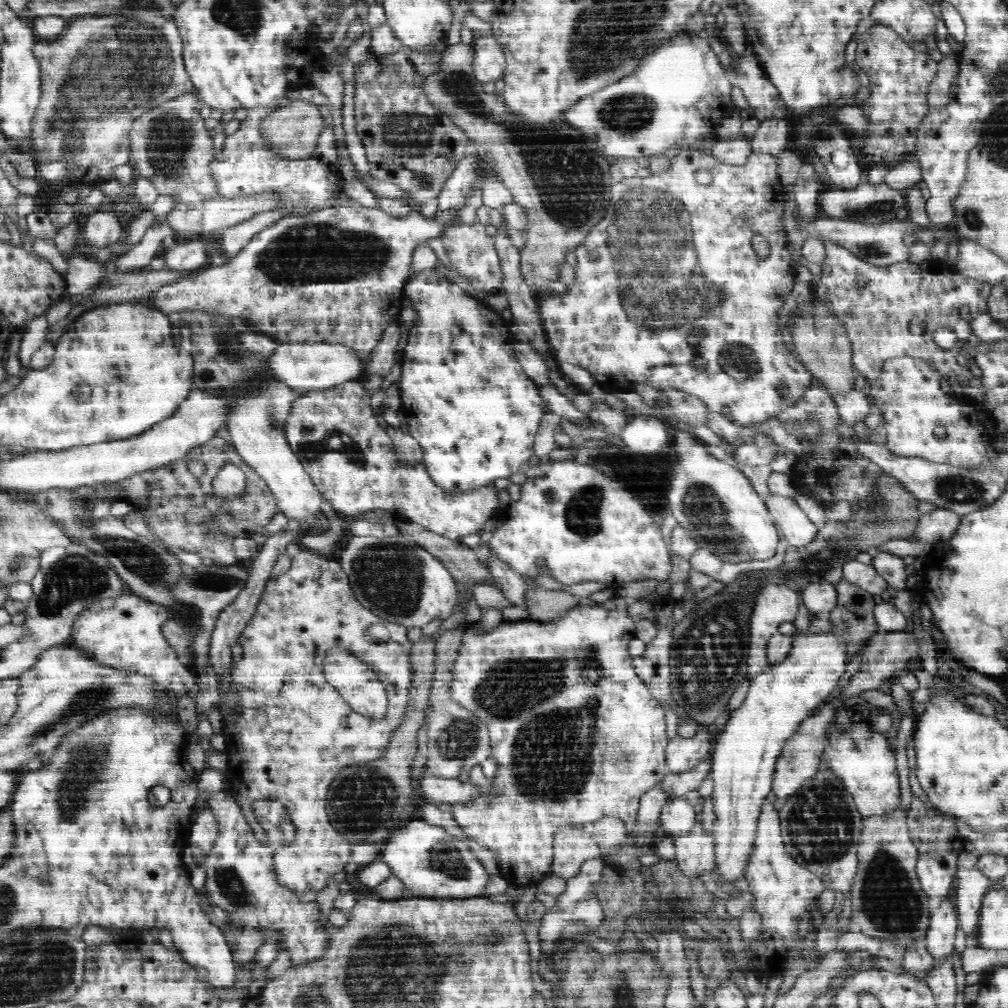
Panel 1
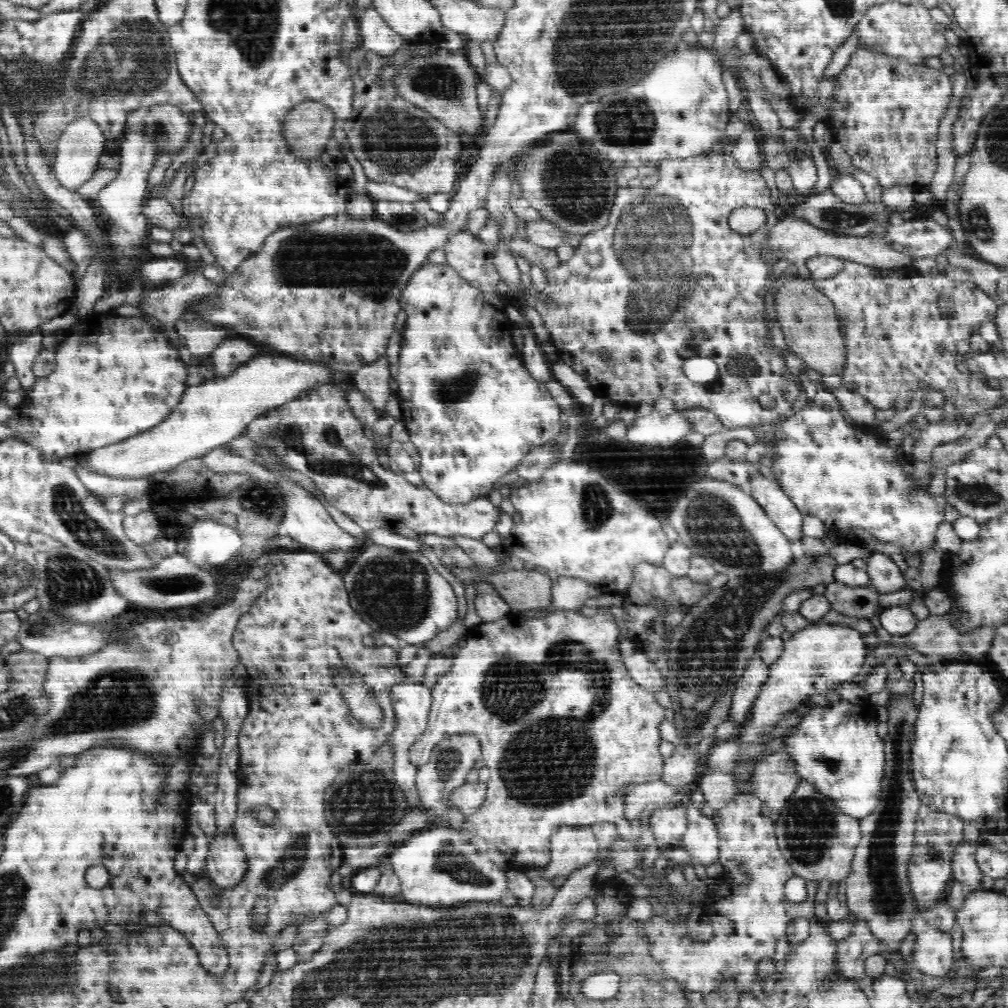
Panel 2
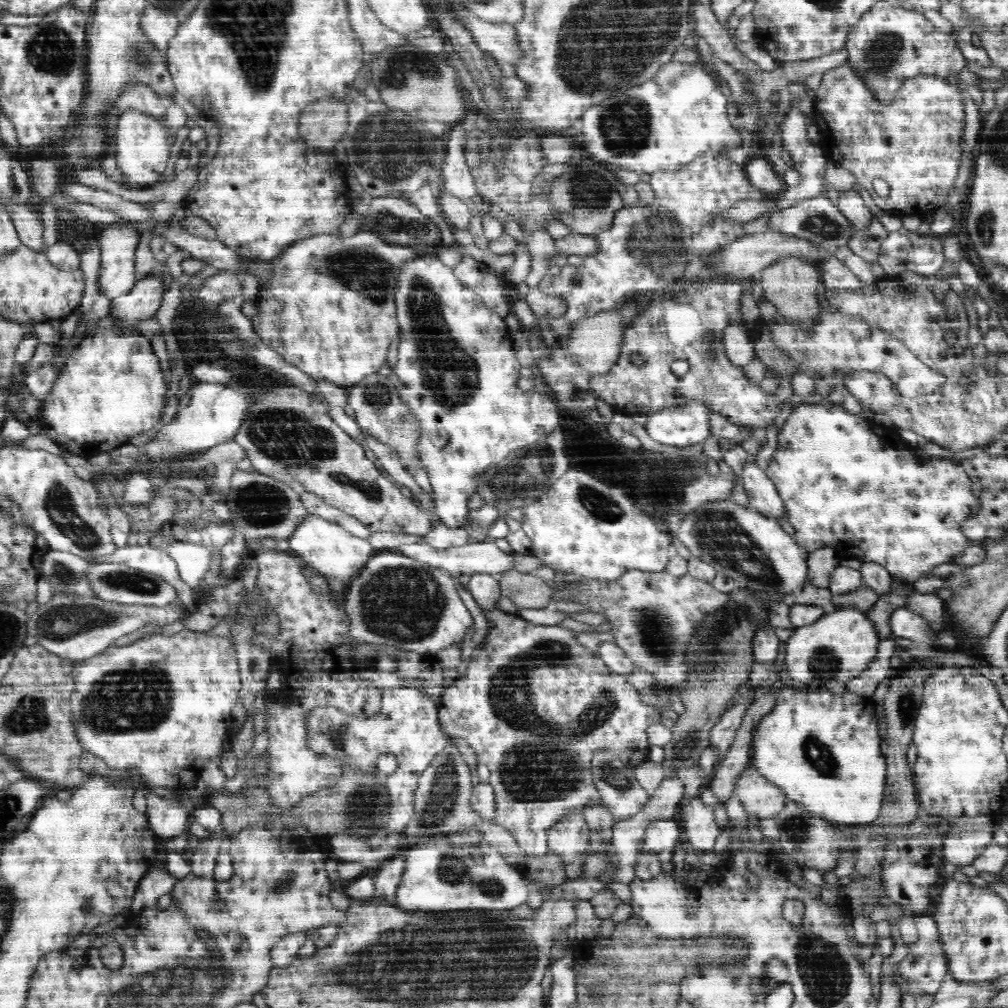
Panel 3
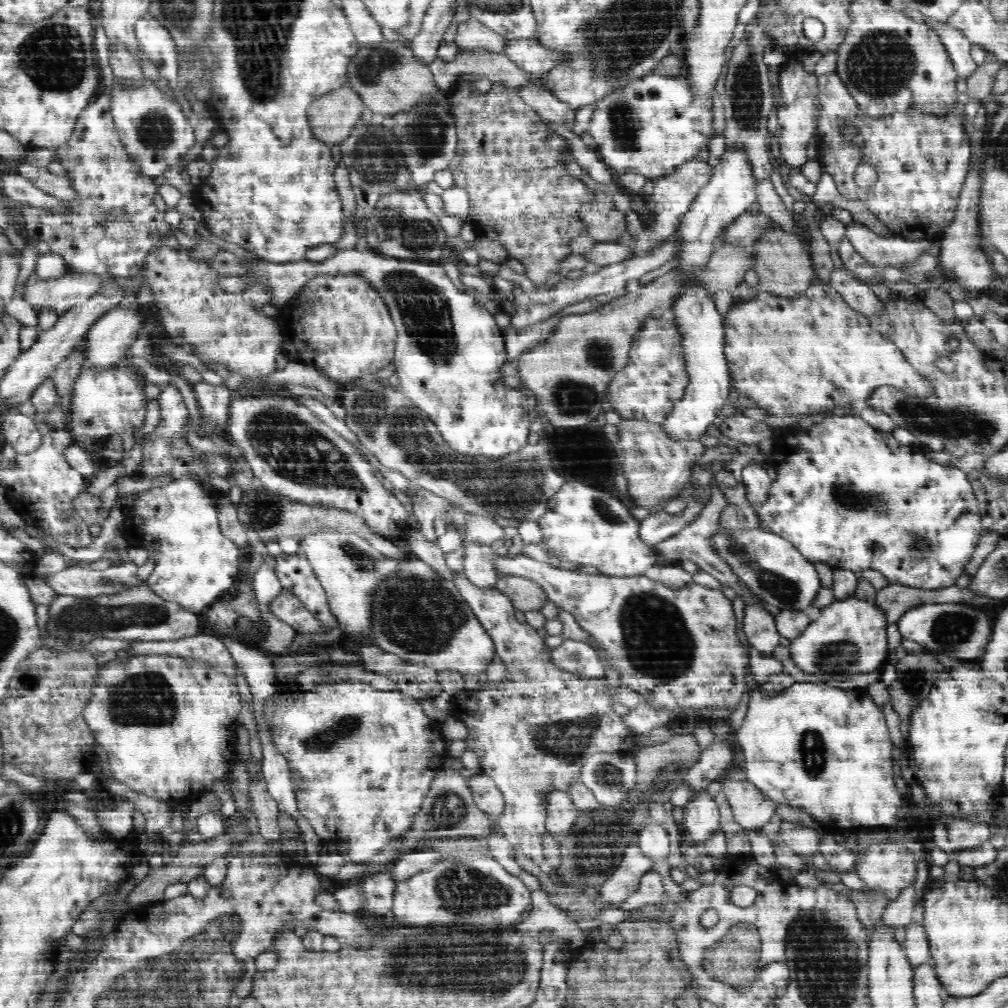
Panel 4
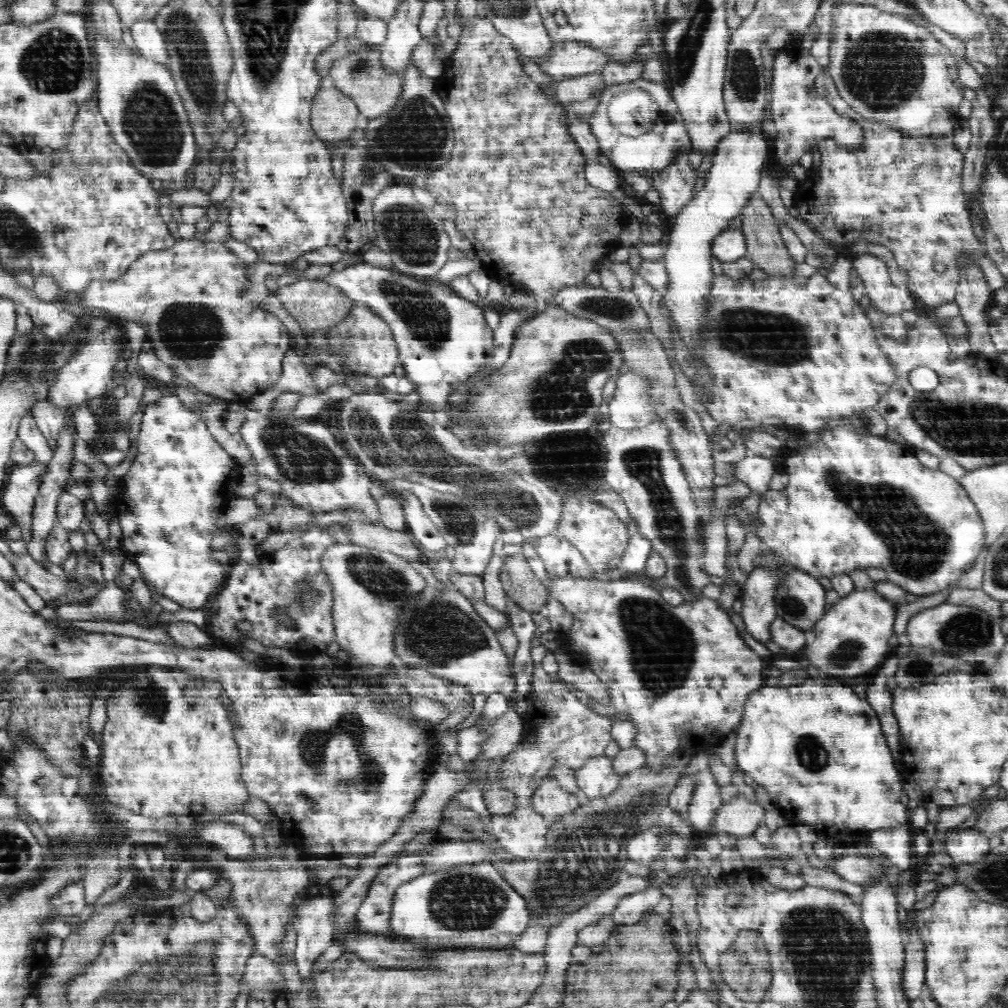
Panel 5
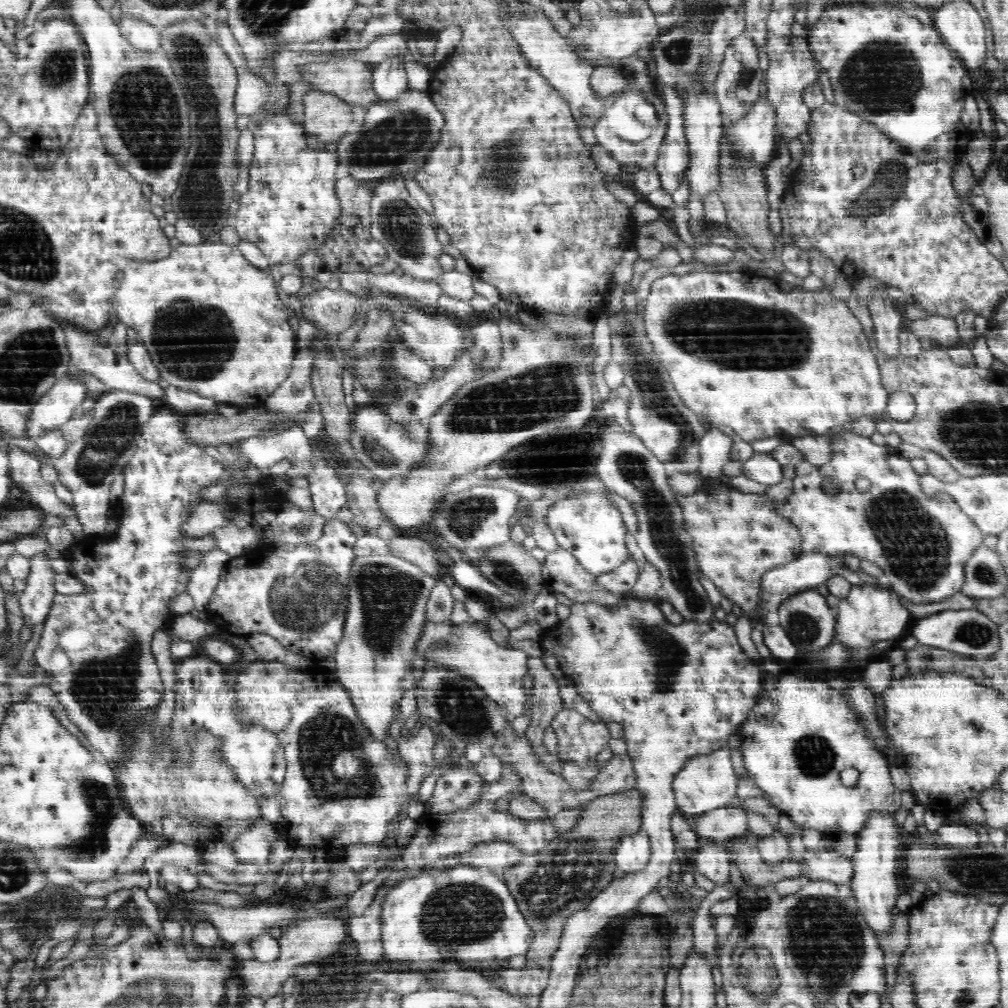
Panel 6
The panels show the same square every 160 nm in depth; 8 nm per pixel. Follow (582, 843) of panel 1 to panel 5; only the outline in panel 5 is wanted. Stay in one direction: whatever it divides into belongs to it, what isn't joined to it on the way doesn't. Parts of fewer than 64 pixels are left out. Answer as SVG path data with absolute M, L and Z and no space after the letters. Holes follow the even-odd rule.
M552 776L546 777L533 792L534 811L542 815L548 825L565 819L580 803L580 796L564 790Z

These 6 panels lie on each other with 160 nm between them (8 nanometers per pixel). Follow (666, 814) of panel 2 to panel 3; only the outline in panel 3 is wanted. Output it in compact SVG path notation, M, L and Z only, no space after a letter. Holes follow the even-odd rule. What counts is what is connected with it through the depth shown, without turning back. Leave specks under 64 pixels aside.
M673 819L650 822L643 838L643 850L652 853L674 850L677 843L681 842L682 836L680 823Z

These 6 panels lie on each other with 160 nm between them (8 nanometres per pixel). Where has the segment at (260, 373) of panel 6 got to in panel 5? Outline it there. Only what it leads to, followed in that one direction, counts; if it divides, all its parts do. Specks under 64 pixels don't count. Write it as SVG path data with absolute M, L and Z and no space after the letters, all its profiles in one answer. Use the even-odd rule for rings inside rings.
M195 238L180 239L175 242L174 246L166 250L150 250L150 252L142 254L118 280L106 280L106 282L96 280L90 282L86 286L86 290L79 295L80 303L82 304L82 309L93 306L94 308L106 310L110 316L109 319L119 321L123 325L126 325L128 322L136 322L136 324L140 325L146 331L146 339L152 343L153 353L166 366L172 369L175 376L182 378L182 380L188 380L193 387L197 388L197 390L205 391L206 394L223 398L227 402L240 402L240 404L246 406L252 396L262 394L264 390L272 388L278 382L282 374L282 360L284 360L284 356L287 353L292 353L290 346L291 335L289 335L280 319L265 309L262 309L256 303L250 302L248 298L244 298L242 290L244 290L246 280L248 280L246 266L246 262L228 249L224 243L202 242Z

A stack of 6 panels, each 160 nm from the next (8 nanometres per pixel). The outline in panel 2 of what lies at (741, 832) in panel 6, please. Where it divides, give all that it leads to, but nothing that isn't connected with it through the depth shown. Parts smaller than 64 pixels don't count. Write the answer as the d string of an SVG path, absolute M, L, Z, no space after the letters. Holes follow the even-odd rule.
M785 748L768 755L766 760L753 770L751 777L754 796L765 802L771 811L776 813L780 813L800 784L795 773L795 764L789 760Z

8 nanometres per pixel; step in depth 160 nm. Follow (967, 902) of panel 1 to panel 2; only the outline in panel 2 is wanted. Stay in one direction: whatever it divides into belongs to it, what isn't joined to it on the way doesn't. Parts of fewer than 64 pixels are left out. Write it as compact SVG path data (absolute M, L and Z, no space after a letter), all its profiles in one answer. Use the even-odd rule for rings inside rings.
M980 837L978 843L964 840L954 851L951 860L951 869L955 880L961 882L965 894L976 892L976 888L982 889L983 872L976 860L976 850L980 844L985 843L984 837Z

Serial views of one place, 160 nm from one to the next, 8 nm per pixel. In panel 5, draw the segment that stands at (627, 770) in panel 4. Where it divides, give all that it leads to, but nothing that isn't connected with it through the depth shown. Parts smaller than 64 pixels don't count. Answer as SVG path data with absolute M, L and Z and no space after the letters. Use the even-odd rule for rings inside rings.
M606 755L592 757L582 768L575 769L576 784L586 799L610 795L623 778L614 772L612 758Z

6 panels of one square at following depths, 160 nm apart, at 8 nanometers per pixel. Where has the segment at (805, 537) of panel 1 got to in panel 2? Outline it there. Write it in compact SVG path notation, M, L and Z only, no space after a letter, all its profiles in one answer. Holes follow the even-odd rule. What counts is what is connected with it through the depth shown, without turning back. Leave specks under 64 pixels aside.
M758 473L751 474L747 485L752 498L791 542L804 538L802 532L804 517L776 481L770 481L768 477Z

